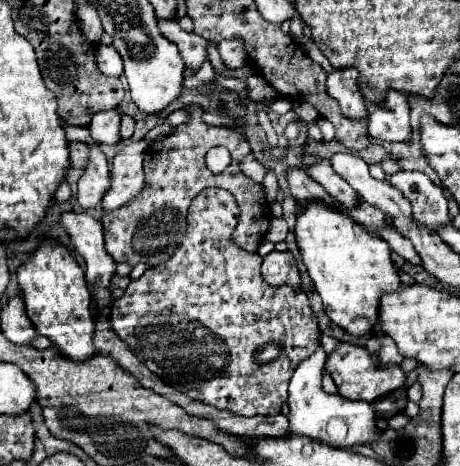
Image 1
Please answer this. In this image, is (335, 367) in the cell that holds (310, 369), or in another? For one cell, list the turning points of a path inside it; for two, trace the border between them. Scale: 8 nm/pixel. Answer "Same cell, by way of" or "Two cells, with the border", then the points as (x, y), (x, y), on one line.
Two cells, with the border (323, 372), (325, 360), (327, 359), (327, 354)

